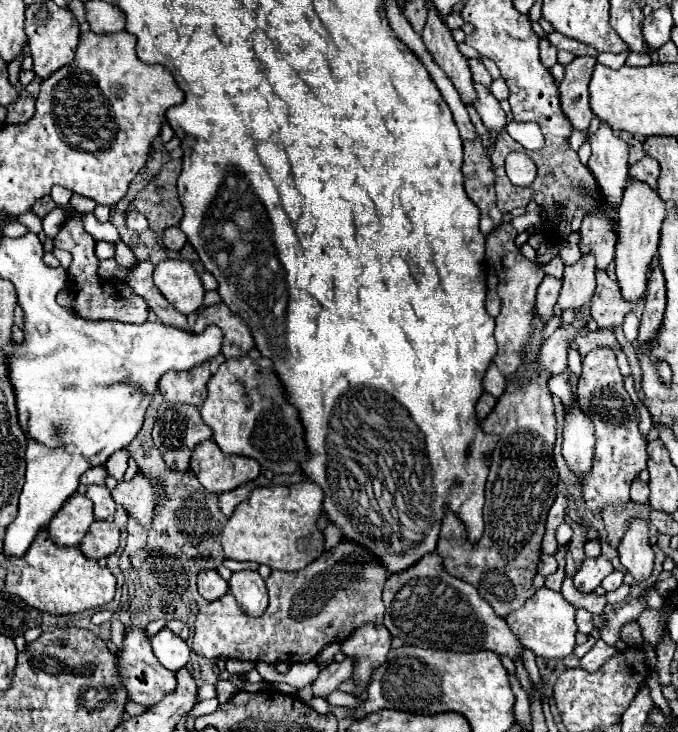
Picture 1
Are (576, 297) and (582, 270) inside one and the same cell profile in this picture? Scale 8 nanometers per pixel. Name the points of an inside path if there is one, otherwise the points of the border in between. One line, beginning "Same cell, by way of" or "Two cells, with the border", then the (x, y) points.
Same cell, by way of (578, 284)

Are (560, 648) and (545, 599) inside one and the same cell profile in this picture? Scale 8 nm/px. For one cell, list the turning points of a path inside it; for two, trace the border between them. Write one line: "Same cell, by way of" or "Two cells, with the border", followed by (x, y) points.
Same cell, by way of (548, 624)

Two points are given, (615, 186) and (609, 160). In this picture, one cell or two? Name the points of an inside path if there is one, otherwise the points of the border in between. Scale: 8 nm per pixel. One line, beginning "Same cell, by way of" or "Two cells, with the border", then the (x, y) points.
Same cell, by way of (614, 173)

